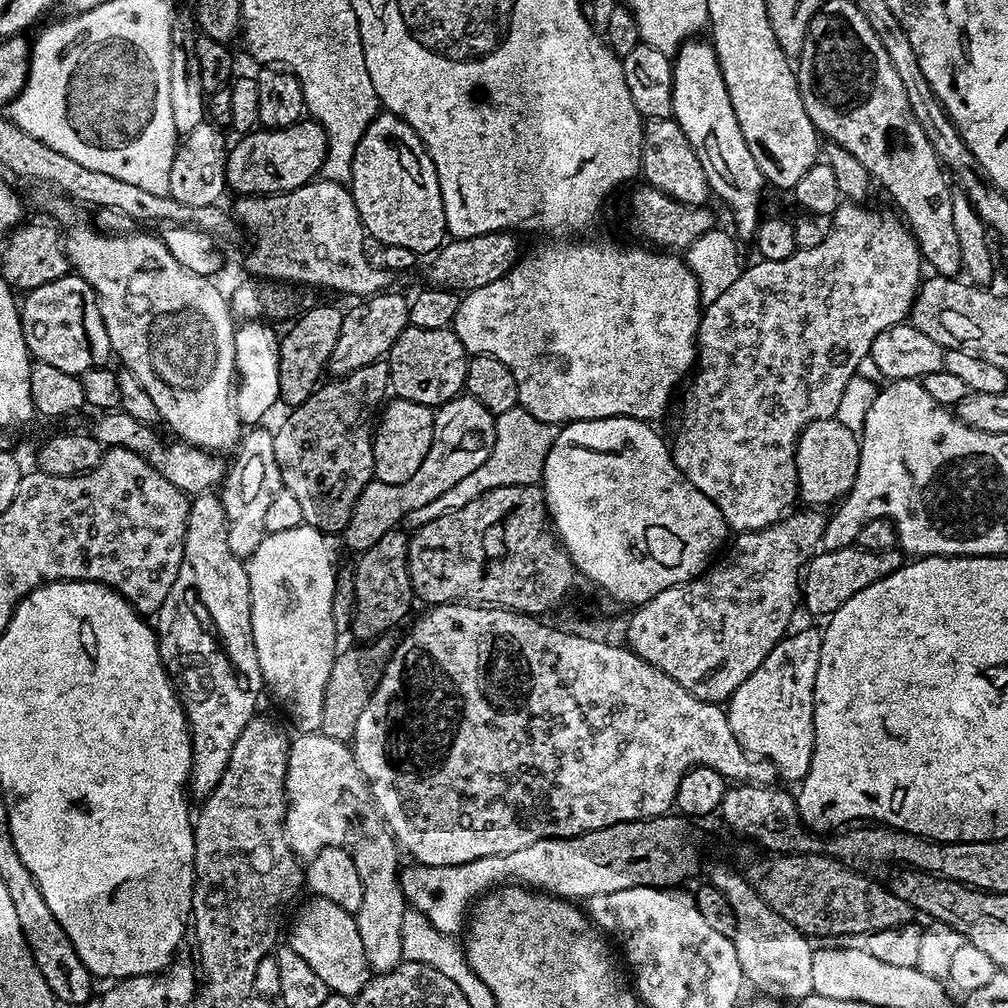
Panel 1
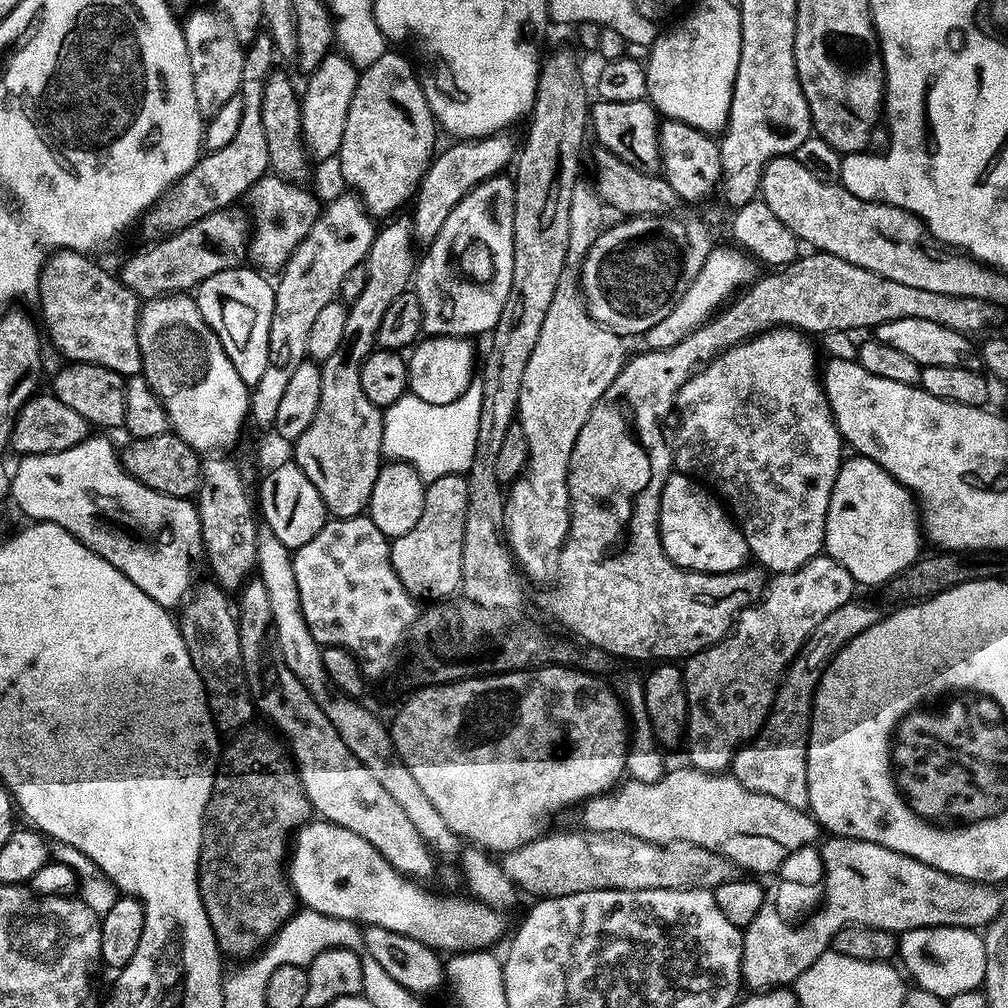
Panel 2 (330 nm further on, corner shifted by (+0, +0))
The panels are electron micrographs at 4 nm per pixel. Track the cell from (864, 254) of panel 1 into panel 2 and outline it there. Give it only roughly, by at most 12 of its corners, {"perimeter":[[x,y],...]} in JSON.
{"perimeter":[[799,328],[676,394],[674,468],[780,575],[824,547],[842,437]]}

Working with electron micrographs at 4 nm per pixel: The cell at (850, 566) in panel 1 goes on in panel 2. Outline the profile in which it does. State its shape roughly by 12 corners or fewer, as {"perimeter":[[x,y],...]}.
{"perimeter":[[812,250],[606,386],[568,466],[548,608],[585,645],[680,662],[764,595],[660,541],[664,433],[701,366],[770,328],[1001,309]]}

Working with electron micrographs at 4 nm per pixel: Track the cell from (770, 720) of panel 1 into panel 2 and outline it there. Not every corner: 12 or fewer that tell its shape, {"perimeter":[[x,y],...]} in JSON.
{"perimeter":[[849,602],[792,659],[731,775],[808,808],[812,699],[833,656],[878,619]]}

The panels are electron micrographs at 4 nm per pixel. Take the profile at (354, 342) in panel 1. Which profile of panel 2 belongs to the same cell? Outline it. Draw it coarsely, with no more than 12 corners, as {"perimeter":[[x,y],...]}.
{"perimeter":[[508,134],[433,155],[411,203],[412,239],[434,242],[474,186],[513,163]]}

